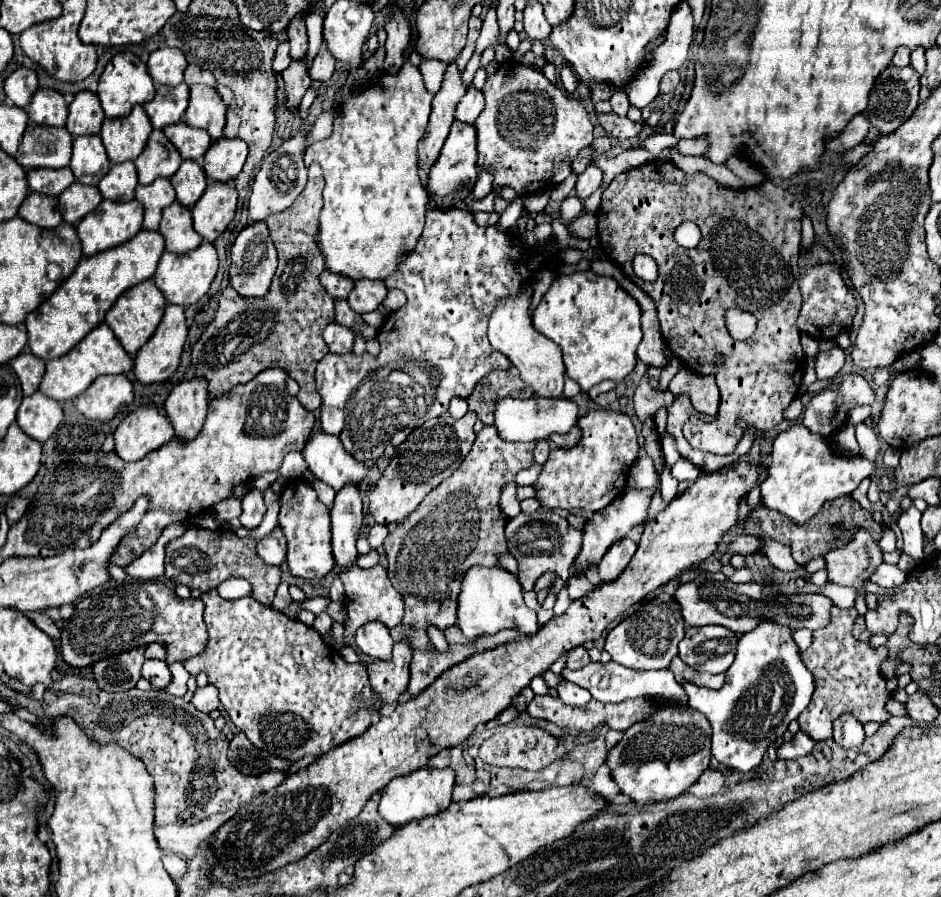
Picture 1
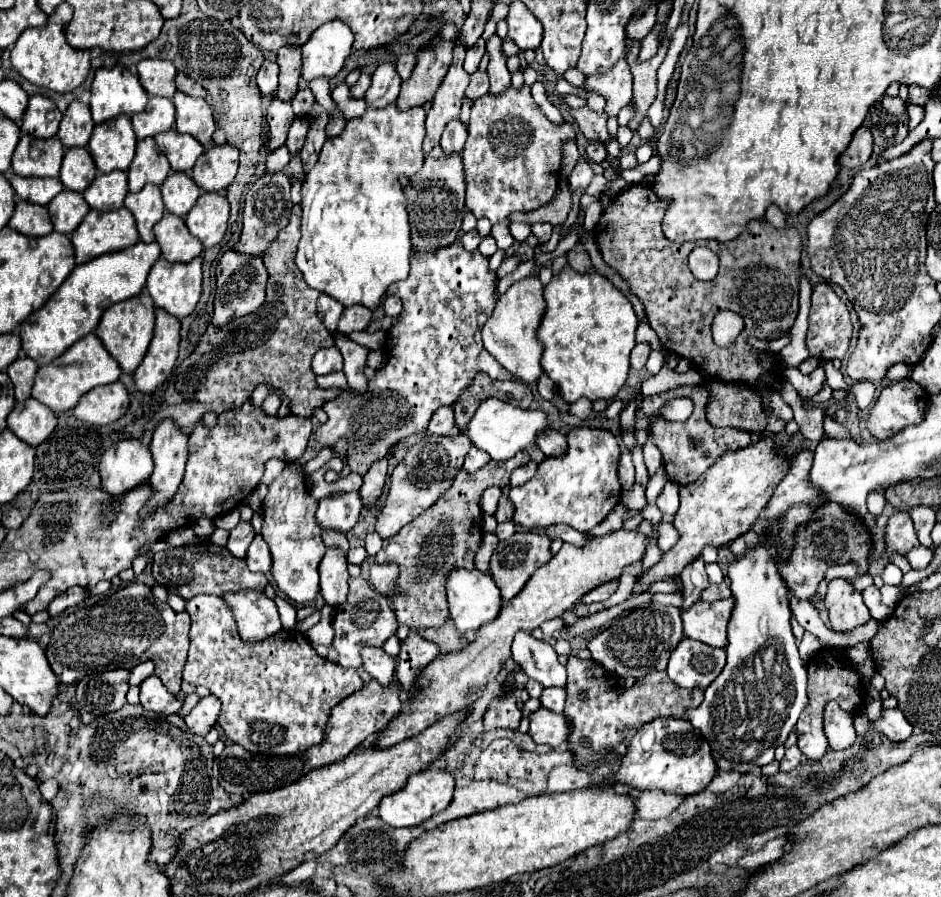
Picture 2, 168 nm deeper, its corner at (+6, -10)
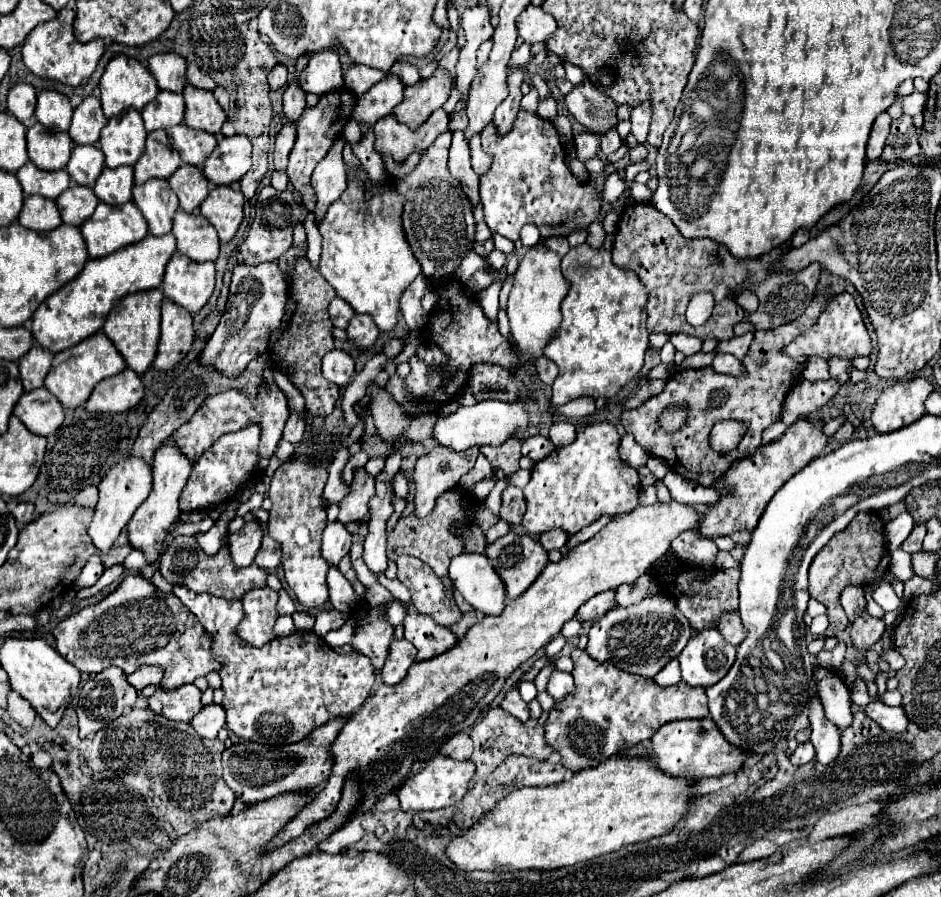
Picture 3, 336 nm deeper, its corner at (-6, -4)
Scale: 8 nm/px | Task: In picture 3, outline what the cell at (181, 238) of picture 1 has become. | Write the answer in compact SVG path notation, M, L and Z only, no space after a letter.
M177 210L173 222L173 234L177 238L177 252L185 254L195 262L217 260L219 256L219 236L213 224L199 212L187 214Z

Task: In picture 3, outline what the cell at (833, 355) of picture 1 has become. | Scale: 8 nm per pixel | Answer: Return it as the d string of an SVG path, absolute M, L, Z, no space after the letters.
M835 378L819 380L819 382L803 380L801 384L797 384L789 392L789 396L787 396L785 404L783 404L781 420L787 426L791 426L795 420L805 418L807 414L811 414L817 408L821 408L823 404L827 404L839 392L839 388L841 388L841 384Z

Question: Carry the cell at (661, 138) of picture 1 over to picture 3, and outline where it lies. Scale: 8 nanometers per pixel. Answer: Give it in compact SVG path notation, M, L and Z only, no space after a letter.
M535 244L529 248L519 262L515 282L509 294L509 306L507 316L511 322L511 334L517 342L517 348L521 354L529 356L541 356L547 340L555 334L555 330L561 324L561 310L559 304L569 292L569 282L561 274L561 256L543 244Z

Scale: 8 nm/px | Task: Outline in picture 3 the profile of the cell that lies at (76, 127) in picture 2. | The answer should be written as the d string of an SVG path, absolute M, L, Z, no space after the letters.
M87 96L73 114L71 126L69 126L69 136L73 138L75 144L95 144L99 140L101 128L107 124L107 118L101 110L99 98Z

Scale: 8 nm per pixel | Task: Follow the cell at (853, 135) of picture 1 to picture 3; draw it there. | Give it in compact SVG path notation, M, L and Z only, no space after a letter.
M887 112L879 114L877 120L875 120L875 124L873 124L869 142L867 142L867 162L873 162L873 160L877 160L881 156L885 138L889 134L889 128L891 128L891 116Z

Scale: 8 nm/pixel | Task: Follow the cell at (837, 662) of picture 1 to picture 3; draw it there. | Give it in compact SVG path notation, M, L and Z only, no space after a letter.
M815 696L809 704L809 724L811 724L811 742L815 746L815 758L819 764L831 764L839 756L839 730L823 714L821 702Z

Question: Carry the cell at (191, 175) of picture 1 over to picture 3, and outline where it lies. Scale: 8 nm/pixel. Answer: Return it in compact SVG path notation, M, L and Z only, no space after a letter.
M181 164L177 172L169 178L169 186L173 184L173 192L179 196L179 206L185 212L193 212L207 198L207 178L203 170L191 164Z

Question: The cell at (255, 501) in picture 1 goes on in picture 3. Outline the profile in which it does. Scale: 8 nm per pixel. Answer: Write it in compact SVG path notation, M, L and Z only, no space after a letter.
M257 522L245 524L239 532L227 536L227 548L231 552L231 560L237 568L245 568L253 562L259 544L263 538L263 530Z

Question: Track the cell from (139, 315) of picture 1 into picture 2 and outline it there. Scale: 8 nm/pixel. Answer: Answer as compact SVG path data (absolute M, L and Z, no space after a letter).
M143 290L139 296L133 296L125 302L117 302L117 306L111 306L109 310L105 310L95 334L101 338L109 354L119 362L121 370L125 374L133 374L135 368L141 364L147 352L147 346L151 342L153 324L155 324L155 304L149 298L149 294Z

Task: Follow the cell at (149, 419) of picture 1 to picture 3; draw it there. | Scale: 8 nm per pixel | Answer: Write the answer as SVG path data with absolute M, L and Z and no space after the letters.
M133 456L121 458L119 464L107 472L107 476L99 484L99 502L95 506L95 516L89 526L89 536L97 546L97 550L107 552L115 544L115 540L119 538L119 534L139 508L139 504L145 500L145 496L149 496L149 484L151 484L151 466Z

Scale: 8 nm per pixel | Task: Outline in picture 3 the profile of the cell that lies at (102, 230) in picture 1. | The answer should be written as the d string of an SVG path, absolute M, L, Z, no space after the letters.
M99 202L97 210L81 226L91 258L103 258L115 250L135 244L149 234L147 222L133 202L111 206Z

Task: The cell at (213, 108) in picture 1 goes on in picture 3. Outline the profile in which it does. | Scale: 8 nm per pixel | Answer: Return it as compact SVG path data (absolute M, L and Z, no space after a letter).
M187 84L183 96L185 96L185 124L195 130L219 134L225 122L225 112L213 98L213 92L199 90Z

